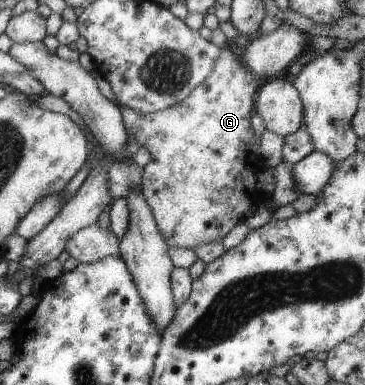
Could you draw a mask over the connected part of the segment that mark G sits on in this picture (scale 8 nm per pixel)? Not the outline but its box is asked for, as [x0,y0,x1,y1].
[118,46,264,250]

